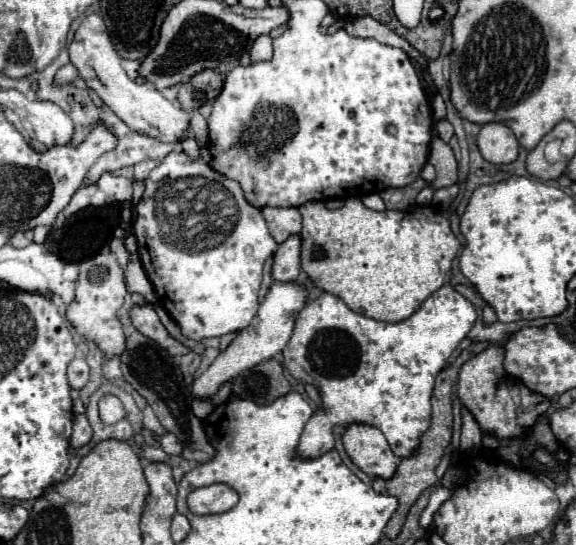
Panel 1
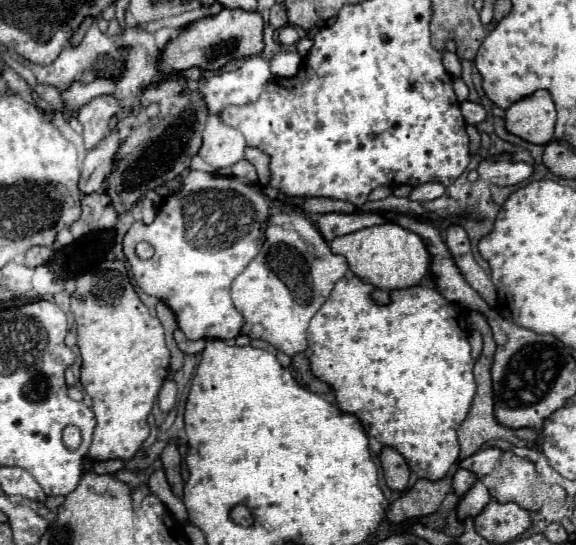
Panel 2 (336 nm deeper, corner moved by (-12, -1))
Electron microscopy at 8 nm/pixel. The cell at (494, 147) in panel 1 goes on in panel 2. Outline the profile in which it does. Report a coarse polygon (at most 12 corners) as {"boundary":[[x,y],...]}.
{"boundary":[[546,90],[512,104],[506,130],[530,144],[554,136]]}

